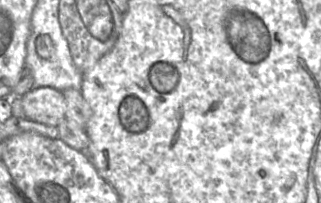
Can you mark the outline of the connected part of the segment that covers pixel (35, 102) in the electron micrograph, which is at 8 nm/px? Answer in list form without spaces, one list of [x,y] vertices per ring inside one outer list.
[[[37,87],[20,98],[24,118],[56,127],[66,119],[66,101],[62,91],[52,87]]]

